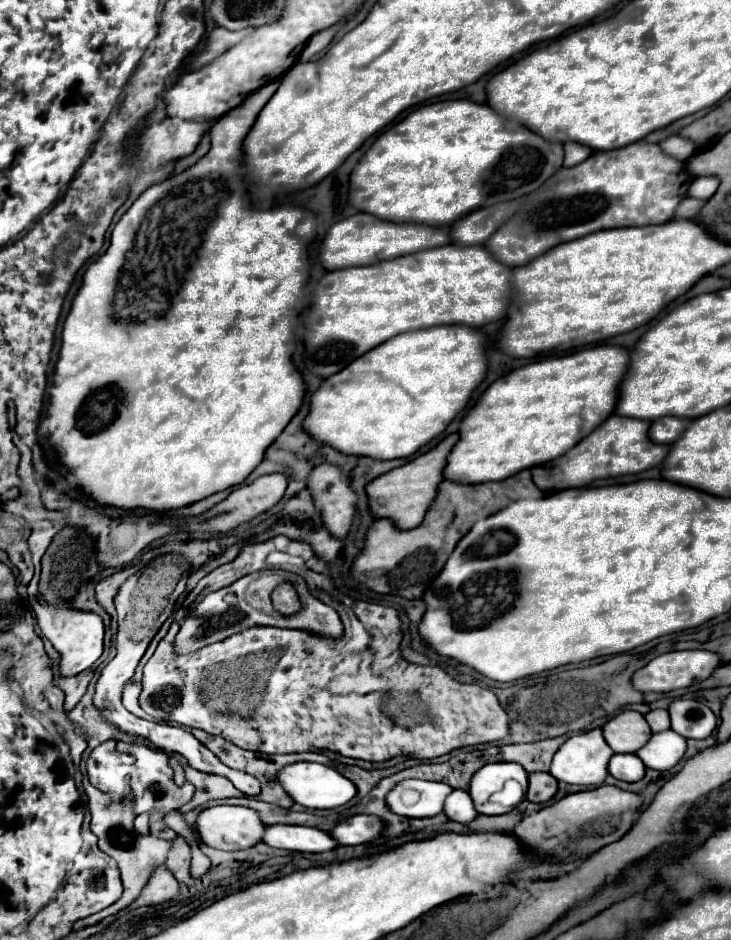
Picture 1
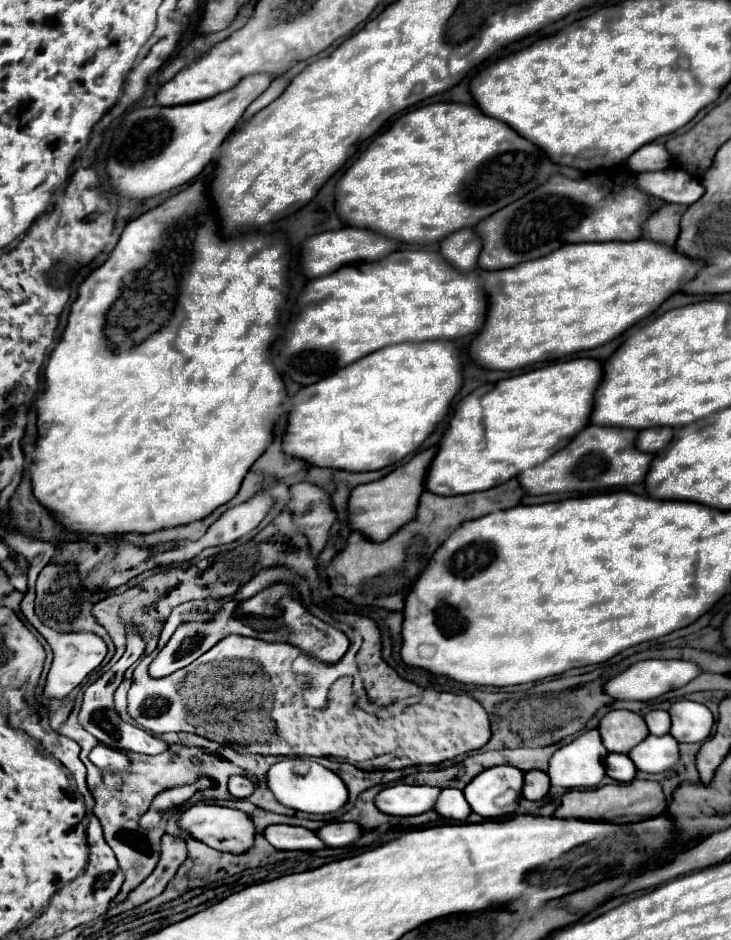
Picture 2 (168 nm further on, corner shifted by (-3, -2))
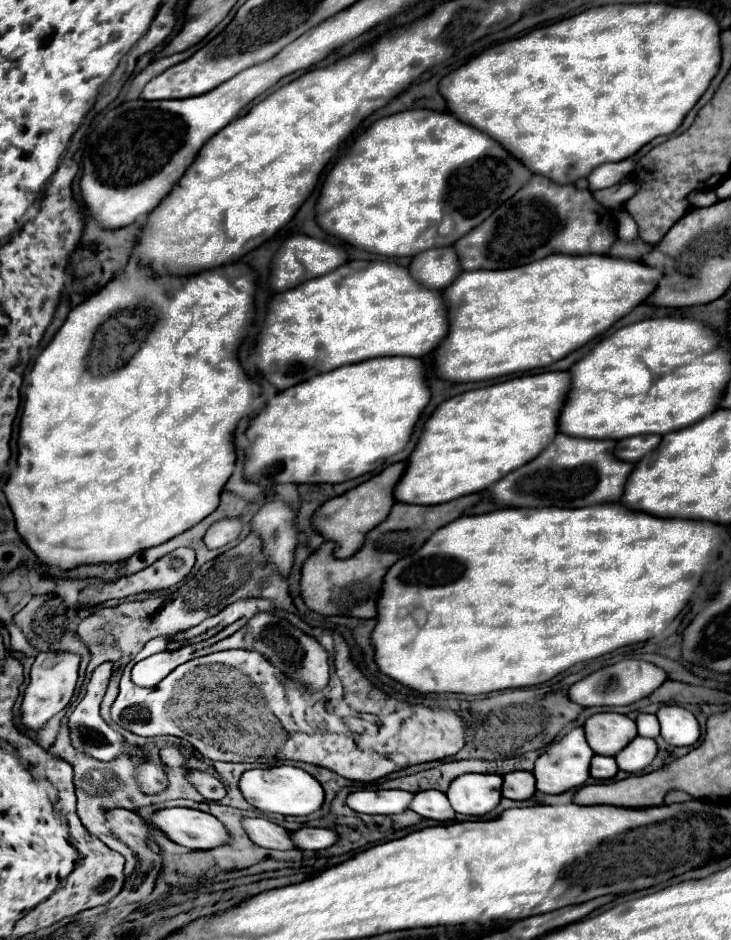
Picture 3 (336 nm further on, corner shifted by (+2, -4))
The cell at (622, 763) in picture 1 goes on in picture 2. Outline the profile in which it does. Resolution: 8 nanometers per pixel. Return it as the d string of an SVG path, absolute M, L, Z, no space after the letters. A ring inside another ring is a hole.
M609 753L605 757L605 773L621 783L627 783L635 777L637 769L633 765L633 761L629 761L627 755L619 755L619 753Z

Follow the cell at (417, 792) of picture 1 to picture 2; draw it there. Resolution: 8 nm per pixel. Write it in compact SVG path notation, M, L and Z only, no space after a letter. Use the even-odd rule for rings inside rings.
M393 785L381 789L375 797L375 807L387 815L419 815L431 811L439 789L419 785Z

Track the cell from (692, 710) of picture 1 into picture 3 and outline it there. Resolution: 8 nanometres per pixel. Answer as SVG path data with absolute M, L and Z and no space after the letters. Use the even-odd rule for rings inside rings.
M662 705L656 713L662 737L666 743L682 747L682 745L696 745L700 739L700 723L692 711L684 709L682 705Z

